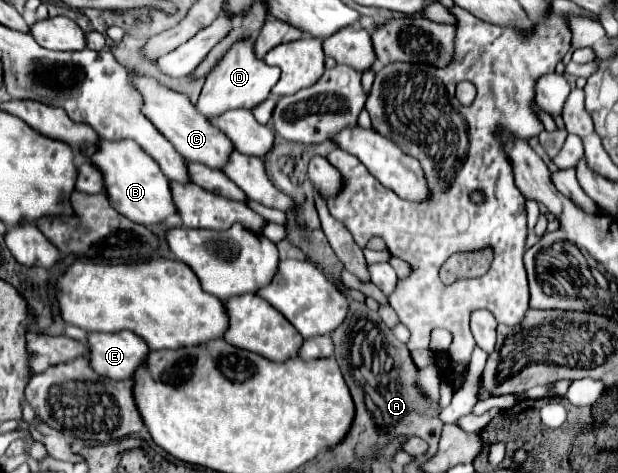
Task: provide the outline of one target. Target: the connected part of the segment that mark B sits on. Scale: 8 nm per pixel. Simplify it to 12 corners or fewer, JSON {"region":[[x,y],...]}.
{"region":[[136,143],[90,159],[110,205],[140,225],[176,215],[170,181]]}

